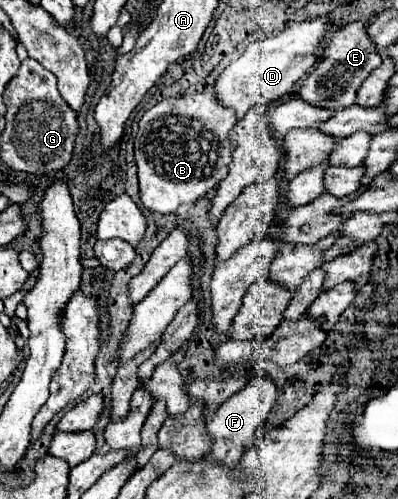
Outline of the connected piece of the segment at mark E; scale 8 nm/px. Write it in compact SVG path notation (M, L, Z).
M358 19L332 35L330 45L324 49L324 57L312 67L310 77L306 77L306 81L300 87L300 95L304 101L324 109L346 109L354 105L358 87L382 63L376 45L366 33L368 23L370 19Z

